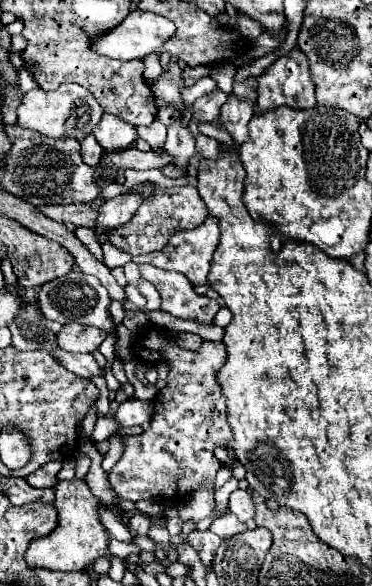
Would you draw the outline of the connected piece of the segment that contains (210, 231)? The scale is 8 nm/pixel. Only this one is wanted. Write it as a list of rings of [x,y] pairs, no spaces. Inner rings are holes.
[[[209,215],[203,225],[199,225],[197,229],[191,229],[187,233],[175,233],[171,235],[171,241],[155,253],[147,253],[147,255],[137,255],[133,257],[135,263],[151,263],[159,269],[173,269],[183,273],[191,283],[201,285],[207,281],[207,273],[209,273],[209,265],[211,265],[211,255],[217,249],[219,243],[219,223]]]

